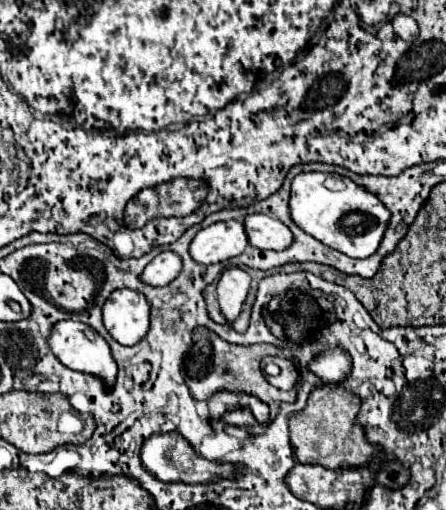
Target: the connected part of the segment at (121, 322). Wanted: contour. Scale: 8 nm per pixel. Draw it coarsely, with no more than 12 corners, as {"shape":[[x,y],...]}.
{"shape":[[116,289],[102,321],[120,345],[136,345],[150,327],[142,293]]}

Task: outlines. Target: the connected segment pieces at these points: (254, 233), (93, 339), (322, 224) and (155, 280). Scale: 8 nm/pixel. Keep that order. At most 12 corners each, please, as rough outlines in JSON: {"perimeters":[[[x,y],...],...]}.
{"perimeters":[[[244,217],[248,243],[282,251],[294,237],[276,217]],[[54,323],[48,345],[68,369],[114,383],[110,347],[86,323]],[[300,173],[292,221],[356,259],[376,253],[390,211],[332,173]],[[162,251],[144,267],[140,279],[160,287],[182,269],[180,257]]]}

